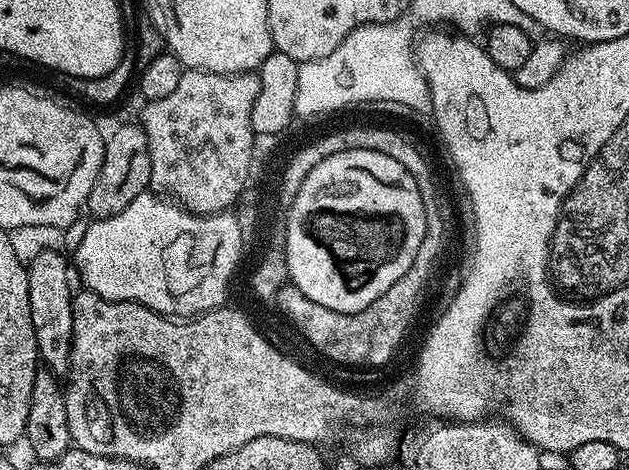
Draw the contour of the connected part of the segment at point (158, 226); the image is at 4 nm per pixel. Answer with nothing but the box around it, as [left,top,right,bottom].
[74,191,246,319]

